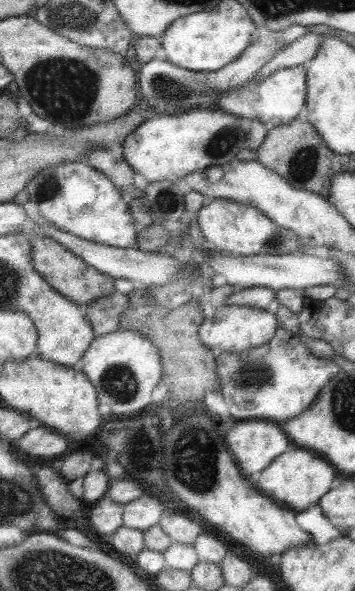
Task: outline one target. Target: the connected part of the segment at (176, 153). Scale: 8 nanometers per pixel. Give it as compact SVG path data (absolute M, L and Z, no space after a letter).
M193 109L180 115L156 115L140 123L122 142L124 160L148 182L168 180L179 182L193 172L221 168L236 158L240 149L247 148L248 128L240 123L240 117L216 109Z

